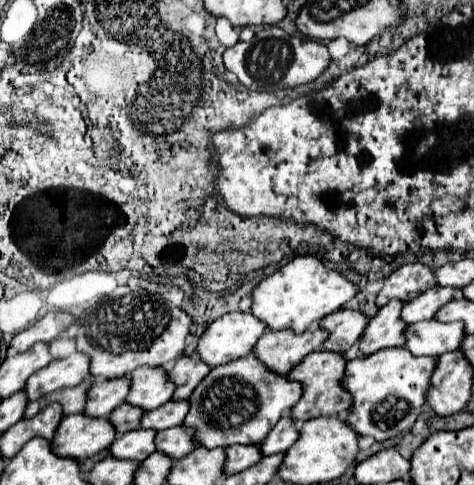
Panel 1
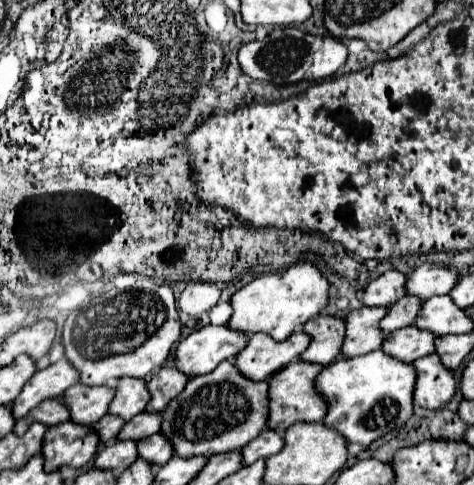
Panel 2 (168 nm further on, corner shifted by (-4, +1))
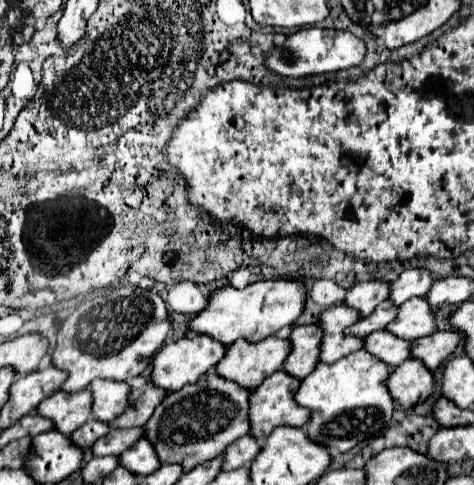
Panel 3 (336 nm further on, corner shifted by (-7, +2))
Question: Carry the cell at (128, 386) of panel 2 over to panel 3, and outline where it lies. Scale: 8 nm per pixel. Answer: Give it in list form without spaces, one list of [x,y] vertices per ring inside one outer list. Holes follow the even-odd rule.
[[[93,381],[93,415],[99,421],[113,421],[129,407],[129,385],[125,381]]]

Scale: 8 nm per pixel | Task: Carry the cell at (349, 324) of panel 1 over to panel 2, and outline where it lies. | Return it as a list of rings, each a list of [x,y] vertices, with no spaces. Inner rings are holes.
[[[316,316],[308,320],[302,330],[310,336],[310,346],[300,354],[300,360],[328,366],[340,356],[344,340],[344,320],[336,316]]]

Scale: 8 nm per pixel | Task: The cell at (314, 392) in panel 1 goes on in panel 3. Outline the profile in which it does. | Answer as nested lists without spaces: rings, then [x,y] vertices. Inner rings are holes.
[[[277,371],[273,375],[269,375],[253,393],[251,393],[251,433],[259,439],[269,437],[271,431],[279,425],[291,425],[291,427],[303,427],[309,419],[311,419],[311,411],[297,405],[295,401],[295,393],[301,385],[299,377],[289,375],[287,371]]]

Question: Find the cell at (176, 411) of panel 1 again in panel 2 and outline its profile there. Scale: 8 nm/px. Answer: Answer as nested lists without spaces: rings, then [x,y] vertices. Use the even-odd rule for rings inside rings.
[[[142,412],[122,426],[116,440],[140,440],[156,434],[158,430],[160,430],[160,414]]]

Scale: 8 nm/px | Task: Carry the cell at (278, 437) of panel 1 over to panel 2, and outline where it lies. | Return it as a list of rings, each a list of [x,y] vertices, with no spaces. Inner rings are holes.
[[[264,428],[260,432],[260,438],[254,438],[252,442],[248,442],[248,446],[244,446],[244,450],[240,450],[242,466],[250,466],[260,458],[270,458],[272,454],[280,452],[282,446],[284,446],[284,438],[274,430]]]

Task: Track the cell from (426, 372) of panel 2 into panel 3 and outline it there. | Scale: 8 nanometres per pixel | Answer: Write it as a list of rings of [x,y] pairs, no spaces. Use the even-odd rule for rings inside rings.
[[[411,357],[405,363],[401,363],[395,371],[391,371],[387,385],[389,385],[389,391],[395,397],[395,401],[401,407],[411,409],[417,403],[423,403],[425,399],[429,399],[433,395],[435,377],[423,365],[423,361]]]

